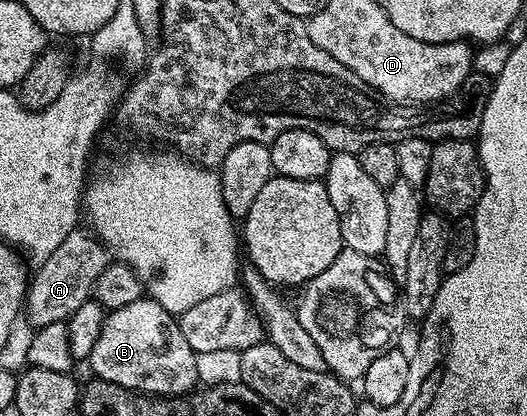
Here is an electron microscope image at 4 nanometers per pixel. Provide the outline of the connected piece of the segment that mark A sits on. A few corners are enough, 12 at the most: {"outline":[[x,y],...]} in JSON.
{"outline":[[76,227],[38,262],[25,294],[31,327],[92,300],[109,249]]}

